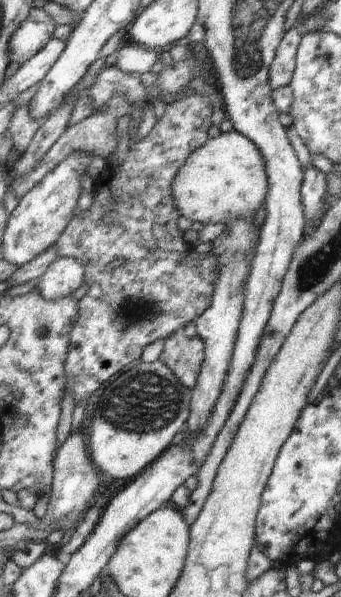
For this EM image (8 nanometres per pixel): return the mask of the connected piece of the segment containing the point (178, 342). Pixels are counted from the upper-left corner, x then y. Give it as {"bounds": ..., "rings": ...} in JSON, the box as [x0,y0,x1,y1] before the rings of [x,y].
{"bounds":[161,328,204,389],"rings":[[[183,328],[164,339],[165,348],[161,360],[168,370],[186,388],[193,389],[197,383],[203,362],[204,344],[199,336],[186,338]]]}

